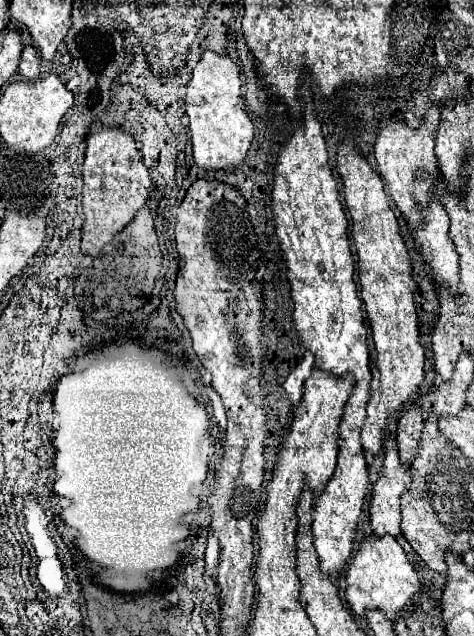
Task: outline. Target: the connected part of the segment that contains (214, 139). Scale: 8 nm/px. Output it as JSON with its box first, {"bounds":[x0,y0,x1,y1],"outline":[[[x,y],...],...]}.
{"bounds":[184,49,254,169],"outline":[[[210,49],[202,53],[184,97],[186,115],[190,119],[190,137],[194,163],[202,169],[228,169],[238,167],[250,149],[254,139],[254,127],[244,111],[240,99],[240,75],[238,67],[230,57],[218,55]]]}

